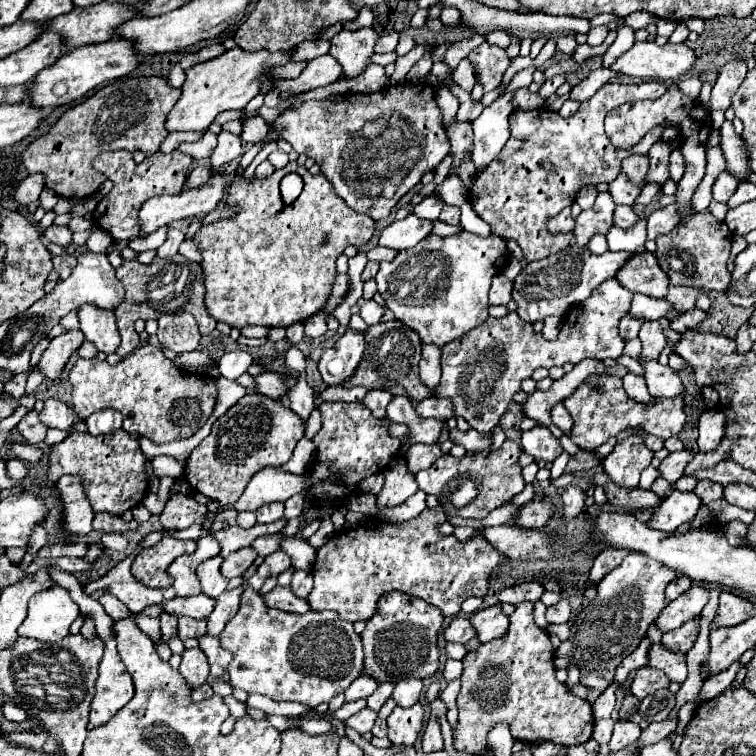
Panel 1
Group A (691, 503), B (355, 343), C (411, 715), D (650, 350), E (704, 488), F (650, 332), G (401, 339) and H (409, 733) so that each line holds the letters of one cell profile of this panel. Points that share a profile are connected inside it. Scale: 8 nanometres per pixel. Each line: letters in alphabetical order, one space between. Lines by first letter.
A
B
C H
D F
E
G

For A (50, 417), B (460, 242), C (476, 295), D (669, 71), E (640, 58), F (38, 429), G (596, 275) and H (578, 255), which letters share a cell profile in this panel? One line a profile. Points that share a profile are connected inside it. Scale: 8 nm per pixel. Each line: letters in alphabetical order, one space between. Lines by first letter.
A
B C
D E
F
G H

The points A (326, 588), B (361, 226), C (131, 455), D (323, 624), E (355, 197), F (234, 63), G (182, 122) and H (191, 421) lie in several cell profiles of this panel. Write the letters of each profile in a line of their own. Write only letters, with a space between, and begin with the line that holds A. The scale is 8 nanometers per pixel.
A
B
C
D
E
F G
H

